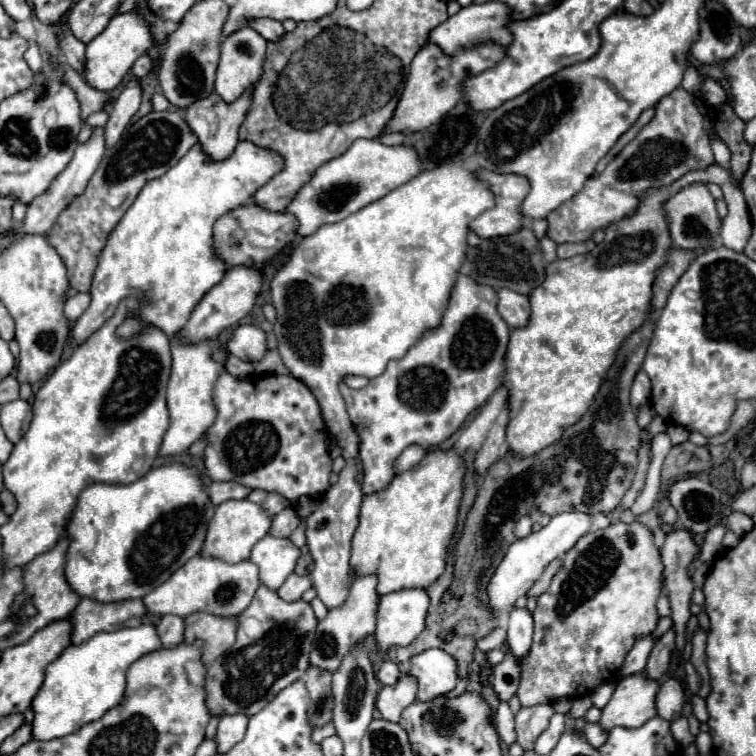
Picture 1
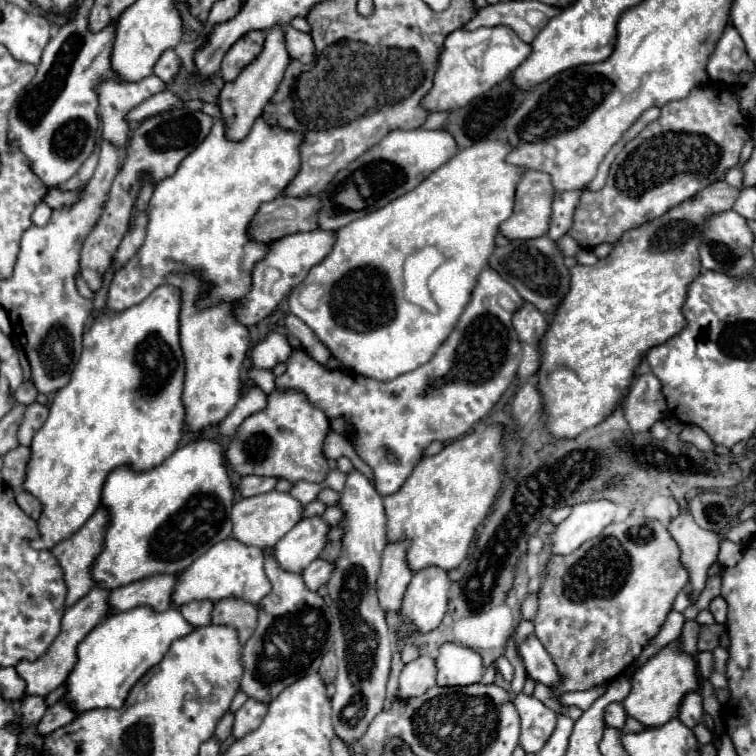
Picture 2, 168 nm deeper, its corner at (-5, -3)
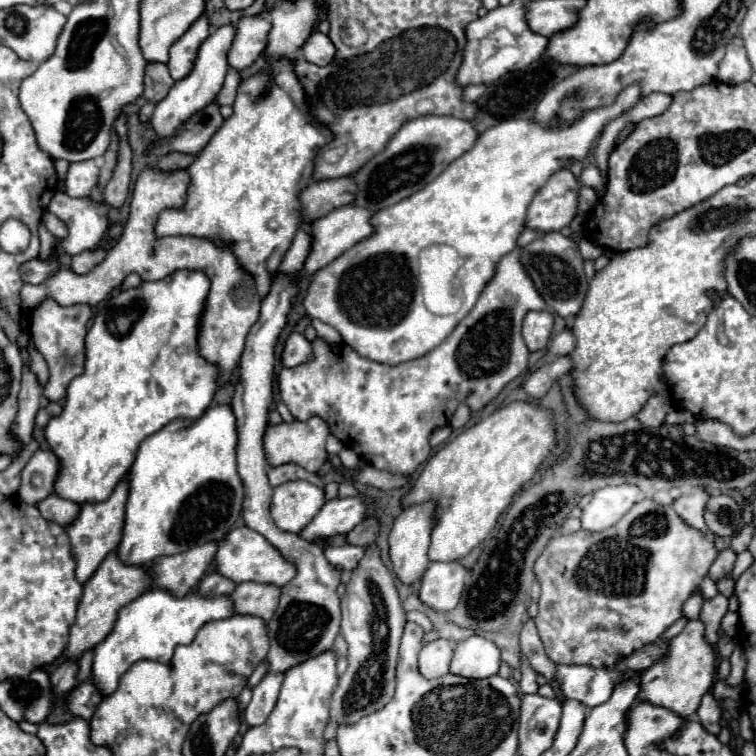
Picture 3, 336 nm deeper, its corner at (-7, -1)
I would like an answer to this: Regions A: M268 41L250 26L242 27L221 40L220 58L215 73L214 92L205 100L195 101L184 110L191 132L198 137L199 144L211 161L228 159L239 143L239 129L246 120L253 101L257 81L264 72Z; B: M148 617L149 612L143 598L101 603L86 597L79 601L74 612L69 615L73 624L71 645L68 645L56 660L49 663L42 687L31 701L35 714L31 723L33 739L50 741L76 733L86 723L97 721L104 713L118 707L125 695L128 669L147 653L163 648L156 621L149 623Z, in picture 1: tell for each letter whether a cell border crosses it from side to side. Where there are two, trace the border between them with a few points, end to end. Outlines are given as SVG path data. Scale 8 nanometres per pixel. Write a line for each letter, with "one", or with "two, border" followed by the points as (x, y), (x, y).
A: two, border (254, 86), (250, 85), (230, 102), (227, 102), (214, 92)
B: two, border (146, 620), (136, 626), (123, 626), (116, 630), (96, 632), (85, 640), (71, 644)

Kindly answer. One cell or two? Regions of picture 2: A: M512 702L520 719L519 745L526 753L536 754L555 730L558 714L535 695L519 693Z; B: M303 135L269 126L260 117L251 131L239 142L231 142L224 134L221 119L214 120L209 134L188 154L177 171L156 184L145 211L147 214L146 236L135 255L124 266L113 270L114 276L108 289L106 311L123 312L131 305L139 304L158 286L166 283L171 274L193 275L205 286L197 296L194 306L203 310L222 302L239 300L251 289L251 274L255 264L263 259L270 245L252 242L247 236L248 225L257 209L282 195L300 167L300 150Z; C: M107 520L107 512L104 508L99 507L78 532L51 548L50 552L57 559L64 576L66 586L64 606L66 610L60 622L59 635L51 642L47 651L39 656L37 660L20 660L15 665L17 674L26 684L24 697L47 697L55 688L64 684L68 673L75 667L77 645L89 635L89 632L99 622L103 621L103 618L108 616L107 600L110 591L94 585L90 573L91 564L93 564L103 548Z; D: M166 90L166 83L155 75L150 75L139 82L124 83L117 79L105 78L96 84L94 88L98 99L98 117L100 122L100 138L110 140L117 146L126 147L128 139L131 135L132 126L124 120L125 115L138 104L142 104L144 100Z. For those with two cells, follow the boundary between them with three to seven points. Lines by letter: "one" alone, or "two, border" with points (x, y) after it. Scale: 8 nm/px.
A: one
B: one
C: two, border (94, 585), (85, 595), (65, 608)
D: one

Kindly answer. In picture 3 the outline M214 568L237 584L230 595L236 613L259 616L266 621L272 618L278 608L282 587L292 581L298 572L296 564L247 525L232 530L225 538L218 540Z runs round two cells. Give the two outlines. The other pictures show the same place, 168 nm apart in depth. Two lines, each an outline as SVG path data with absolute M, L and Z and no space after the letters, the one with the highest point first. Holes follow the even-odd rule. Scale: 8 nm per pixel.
M247 525L229 532L225 538L218 540L218 549L214 568L236 584L258 582L283 587L297 575L297 565L285 558L277 547L270 544L264 536L250 530Z
M242 582L230 595L238 614L259 616L266 621L278 608L282 587L258 582Z

